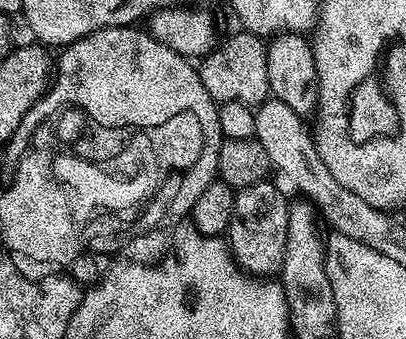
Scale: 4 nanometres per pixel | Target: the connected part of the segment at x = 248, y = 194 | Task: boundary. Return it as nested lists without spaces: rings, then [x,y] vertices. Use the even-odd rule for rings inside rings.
[[[271,182],[254,184],[236,191],[233,218],[225,233],[235,262],[252,278],[275,278],[283,271],[285,242],[289,226],[289,200]]]

